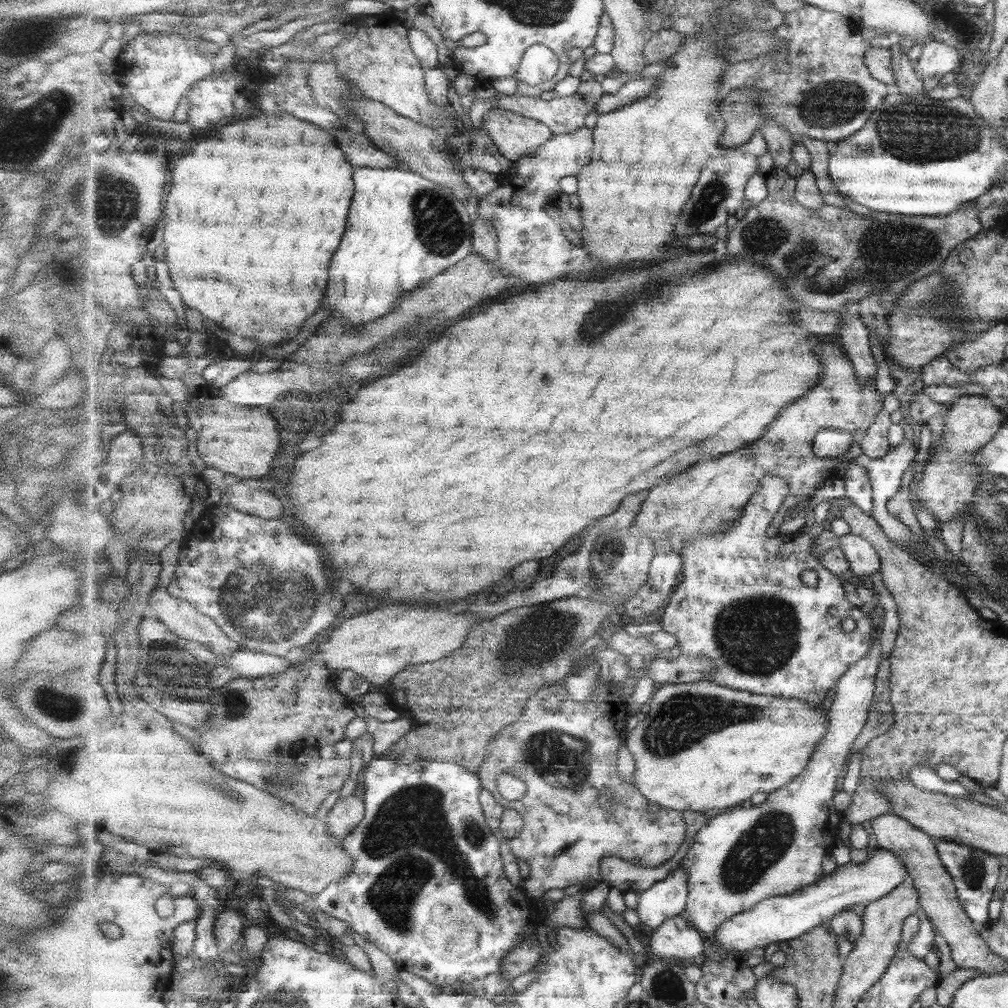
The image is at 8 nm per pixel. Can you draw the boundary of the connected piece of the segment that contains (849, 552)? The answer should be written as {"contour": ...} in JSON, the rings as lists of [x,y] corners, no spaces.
{"contour":[[[847,533],[841,537],[841,549],[849,561],[850,572],[857,577],[873,575],[882,570],[882,558],[870,541]]]}

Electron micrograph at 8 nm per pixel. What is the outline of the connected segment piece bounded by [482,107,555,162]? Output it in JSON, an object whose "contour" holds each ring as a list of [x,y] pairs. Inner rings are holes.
{"contour":[[[491,107],[482,127],[489,131],[500,153],[513,162],[535,154],[554,132],[537,120]]]}

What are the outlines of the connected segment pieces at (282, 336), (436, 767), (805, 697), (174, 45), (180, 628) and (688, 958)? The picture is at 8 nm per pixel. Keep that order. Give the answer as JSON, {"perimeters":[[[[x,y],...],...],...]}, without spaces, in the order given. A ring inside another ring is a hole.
{"perimeters":[[[[259,114],[249,120],[239,120],[235,124],[224,125],[223,128],[215,130],[215,136],[209,136],[197,142],[189,152],[185,152],[179,158],[179,162],[171,172],[173,174],[171,188],[167,187],[169,194],[166,194],[164,204],[163,246],[166,250],[165,263],[168,265],[172,284],[187,307],[198,310],[203,317],[214,322],[221,322],[219,326],[227,329],[229,333],[261,342],[260,346],[269,344],[269,347],[276,347],[277,344],[287,343],[288,340],[297,336],[297,330],[301,328],[301,324],[322,307],[330,277],[329,262],[343,240],[343,232],[350,218],[351,202],[354,202],[353,172],[356,167],[347,162],[346,152],[337,146],[335,140],[335,136],[330,132],[321,130],[305,120],[299,120],[295,116]]],[[[393,744],[387,752],[381,757],[374,758],[368,767],[364,770],[364,795],[362,796],[366,802],[365,817],[355,828],[354,832],[350,832],[343,840],[343,846],[346,853],[354,860],[354,870],[346,878],[342,878],[339,882],[331,884],[323,892],[315,896],[309,896],[303,891],[284,887],[278,882],[268,878],[256,879],[255,883],[262,888],[272,888],[276,891],[276,899],[284,908],[292,906],[302,907],[311,915],[314,912],[324,912],[333,918],[343,920],[346,924],[361,937],[372,942],[383,952],[386,952],[400,966],[401,970],[414,972],[417,976],[423,977],[431,984],[437,985],[444,989],[445,987],[465,989],[466,993],[478,997],[495,998],[497,994],[501,994],[511,980],[502,978],[502,960],[520,943],[523,939],[536,935],[537,926],[548,924],[545,918],[540,914],[543,912],[543,905],[540,900],[532,898],[526,892],[523,886],[513,884],[507,878],[504,860],[502,857],[502,842],[499,837],[495,836],[490,825],[487,824],[485,813],[483,813],[480,801],[480,792],[482,791],[482,780],[478,773],[471,772],[462,764],[452,763],[451,761],[433,761],[419,760],[410,764],[402,764],[392,755],[396,744]]],[[[768,474],[760,482],[760,487],[750,502],[746,504],[746,511],[743,513],[740,522],[736,522],[725,533],[713,534],[711,538],[703,537],[695,539],[691,543],[685,543],[685,547],[681,548],[680,551],[682,556],[683,581],[677,585],[675,593],[671,598],[671,603],[662,612],[660,622],[662,623],[663,630],[677,637],[678,646],[683,655],[704,656],[715,662],[715,674],[711,676],[713,683],[765,696],[796,698],[809,703],[812,707],[821,707],[828,704],[827,696],[829,695],[829,690],[836,688],[843,676],[845,676],[845,672],[870,651],[870,646],[873,644],[873,640],[875,640],[879,626],[873,624],[873,620],[867,614],[863,614],[859,607],[853,606],[851,602],[846,600],[845,588],[843,588],[844,582],[841,582],[839,575],[831,573],[829,568],[823,565],[823,555],[817,553],[817,538],[819,538],[821,532],[827,530],[827,522],[815,523],[811,531],[801,529],[793,534],[779,534],[777,537],[767,537],[771,523],[774,521],[780,508],[784,505],[784,500],[789,496],[789,493],[790,486],[784,478]],[[805,570],[817,573],[818,582],[814,587],[803,584],[801,574]],[[847,619],[854,620],[856,624],[856,627],[849,632],[843,630],[843,620]]],[[[187,31],[185,33],[176,32],[171,35],[163,35],[162,33],[153,33],[151,36],[145,32],[139,33],[135,40],[131,39],[129,44],[118,45],[116,48],[108,48],[110,52],[110,74],[115,82],[116,88],[127,88],[127,100],[135,100],[134,106],[143,106],[149,110],[148,114],[154,116],[161,121],[171,121],[175,116],[177,106],[181,104],[181,100],[185,98],[185,94],[191,90],[193,84],[207,79],[213,75],[215,67],[212,60],[205,58],[203,52],[199,50],[202,36],[195,31]]],[[[155,589],[153,596],[149,600],[148,613],[163,621],[163,624],[166,624],[171,629],[171,632],[174,632],[177,636],[207,645],[214,653],[219,654],[221,658],[226,656],[226,654],[233,654],[243,647],[236,640],[229,638],[210,616],[201,614],[190,602],[169,595],[166,589]]],[[[685,917],[668,918],[645,941],[646,955],[653,960],[670,960],[679,964],[700,962],[705,946],[705,935],[699,932]]]]}

